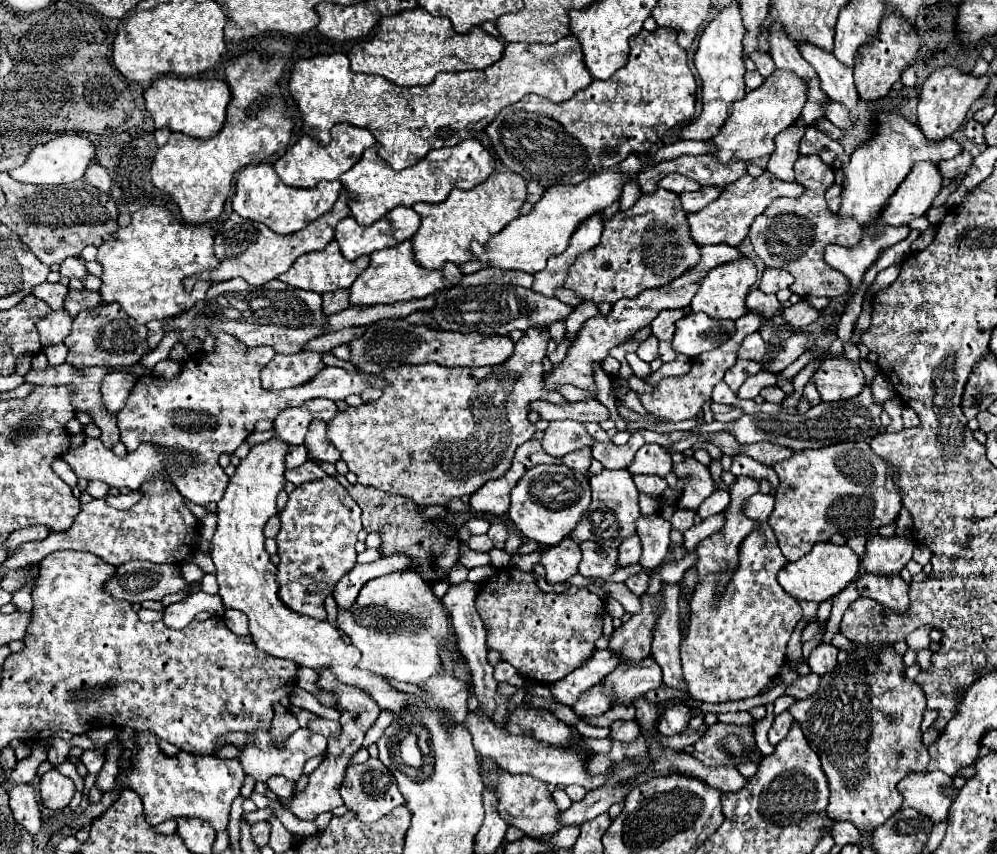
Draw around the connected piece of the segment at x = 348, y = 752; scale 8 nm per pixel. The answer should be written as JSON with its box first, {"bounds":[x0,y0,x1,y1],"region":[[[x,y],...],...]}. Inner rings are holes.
{"bounds":[285,671,381,821],"region":[[[323,671],[323,675],[319,675],[319,679],[317,679],[317,685],[319,685],[319,689],[337,695],[337,707],[335,709],[341,713],[341,717],[339,717],[341,733],[335,739],[329,739],[327,755],[321,761],[321,765],[311,773],[309,785],[305,787],[305,791],[295,793],[291,803],[285,805],[293,815],[297,815],[299,819],[305,819],[305,821],[313,821],[319,813],[325,813],[325,811],[331,811],[331,809],[343,805],[343,799],[339,795],[339,787],[341,787],[341,781],[345,777],[345,769],[349,767],[349,759],[361,747],[367,729],[373,727],[373,723],[375,723],[375,719],[379,717],[379,711],[381,711],[379,705],[375,705],[375,701],[371,697],[367,697],[367,693],[359,691],[359,687],[349,687],[349,685],[339,683],[335,679],[335,675],[331,675],[331,671]]]}

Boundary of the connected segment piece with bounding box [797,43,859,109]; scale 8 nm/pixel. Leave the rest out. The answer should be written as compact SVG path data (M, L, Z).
M797 43L797 47L803 59L817 71L825 95L833 101L843 103L849 109L855 107L859 101L859 93L853 83L853 69L843 67L843 63L839 63L833 53L819 49L811 43Z

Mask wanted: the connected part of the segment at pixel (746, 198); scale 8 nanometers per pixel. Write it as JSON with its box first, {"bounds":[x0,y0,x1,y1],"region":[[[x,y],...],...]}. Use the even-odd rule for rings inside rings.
{"bounds":[689,171,803,247],"region":[[[765,171],[759,177],[743,175],[741,179],[729,183],[725,191],[715,199],[715,203],[709,203],[697,213],[689,215],[689,225],[691,225],[691,237],[695,239],[697,245],[717,245],[725,243],[731,247],[737,247],[749,233],[751,223],[755,221],[757,215],[765,211],[765,207],[777,199],[777,197],[799,197],[803,193],[803,187],[799,183],[787,183],[781,179],[775,179],[775,175],[767,175]]]}

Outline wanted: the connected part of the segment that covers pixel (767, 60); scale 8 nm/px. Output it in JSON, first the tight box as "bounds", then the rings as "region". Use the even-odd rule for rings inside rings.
{"bounds":[751,51,775,77],"region":[[[755,51],[755,53],[751,55],[751,59],[755,61],[757,71],[759,71],[763,77],[769,77],[769,75],[775,71],[775,63],[773,63],[771,55],[763,55],[761,51]]]}

